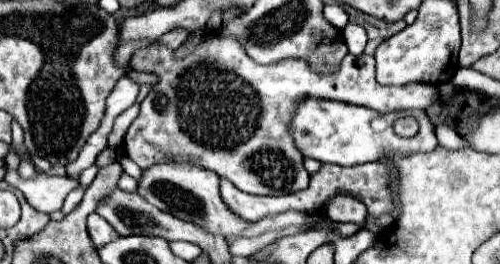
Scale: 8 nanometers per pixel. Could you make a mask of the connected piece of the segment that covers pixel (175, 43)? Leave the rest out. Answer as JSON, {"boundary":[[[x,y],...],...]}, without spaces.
{"boundary":[[[175,28],[175,30],[171,30],[171,32],[167,32],[167,34],[163,34],[157,42],[161,42],[161,44],[165,44],[165,46],[169,46],[169,48],[173,48],[173,50],[177,50],[185,40],[187,40],[187,36],[189,36],[189,32],[187,30],[181,30],[181,28]]]}

